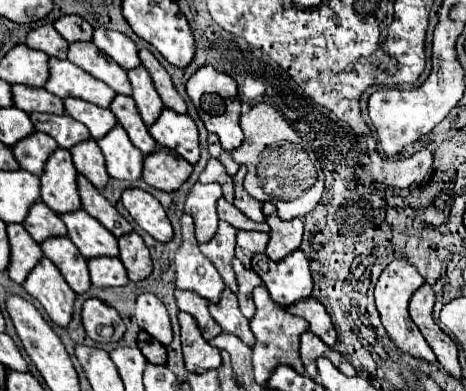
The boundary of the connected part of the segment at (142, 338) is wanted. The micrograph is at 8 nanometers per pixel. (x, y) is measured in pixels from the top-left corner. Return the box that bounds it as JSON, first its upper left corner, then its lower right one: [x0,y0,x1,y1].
[139,332,167,366]

